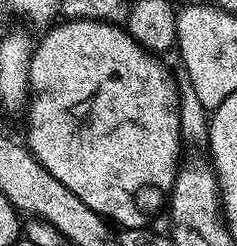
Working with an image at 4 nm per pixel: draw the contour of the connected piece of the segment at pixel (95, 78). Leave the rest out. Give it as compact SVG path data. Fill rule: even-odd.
M82 18L64 20L61 23L61 26L53 25L51 27L53 30L41 42L37 41L35 43L32 52L30 76L28 77L30 105L27 107L27 110L29 110L26 145L31 150L32 155L44 165L46 172L50 172L50 176L54 176L54 180L58 180L63 186L70 188L70 192L74 192L74 196L78 196L78 200L82 200L82 204L89 206L101 218L109 223L117 222L117 224L112 224L130 230L139 230L147 227L151 223L148 221L163 206L165 209L166 199L171 195L172 186L176 183L176 175L178 173L176 161L180 158L180 146L182 147L180 136L180 93L176 90L176 79L173 71L171 69L168 71L156 59L159 57L155 53L145 50L143 46L139 46L128 35L128 31L123 25L114 22L95 22L94 20Z

